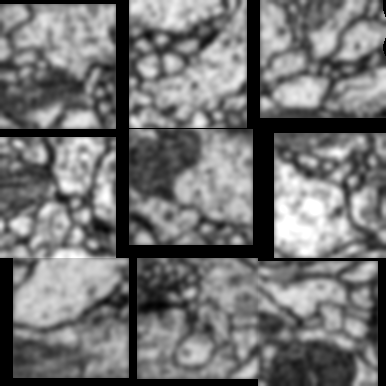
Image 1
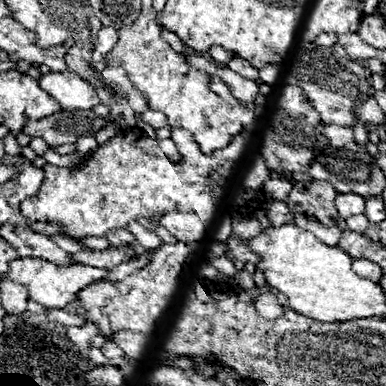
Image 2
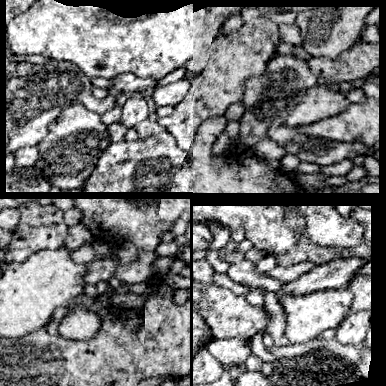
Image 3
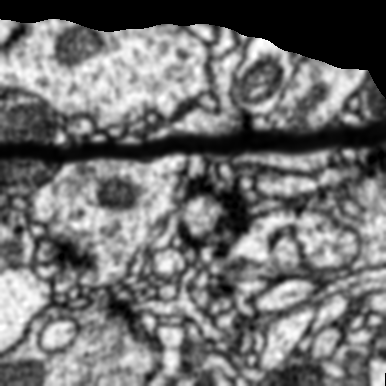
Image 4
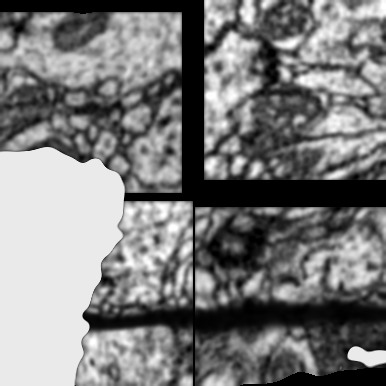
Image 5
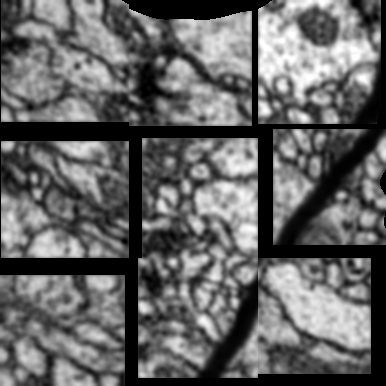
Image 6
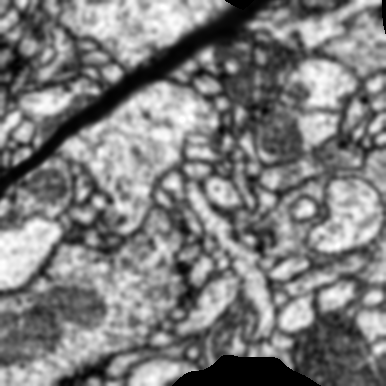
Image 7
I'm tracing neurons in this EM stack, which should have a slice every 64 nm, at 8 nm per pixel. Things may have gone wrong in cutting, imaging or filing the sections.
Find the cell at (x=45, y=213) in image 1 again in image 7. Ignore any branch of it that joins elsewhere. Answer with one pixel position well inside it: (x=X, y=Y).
(x=43, y=184)

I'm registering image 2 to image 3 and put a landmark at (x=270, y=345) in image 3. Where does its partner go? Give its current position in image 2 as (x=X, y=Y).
(x=89, y=328)

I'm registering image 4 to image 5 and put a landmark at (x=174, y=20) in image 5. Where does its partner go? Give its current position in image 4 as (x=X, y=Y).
(x=151, y=60)

